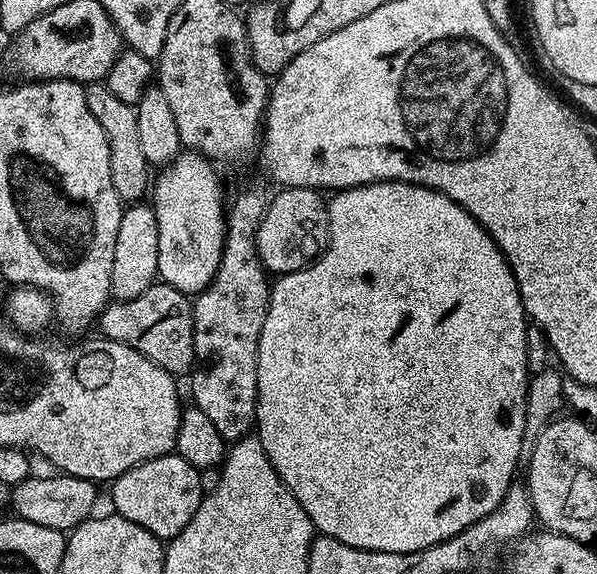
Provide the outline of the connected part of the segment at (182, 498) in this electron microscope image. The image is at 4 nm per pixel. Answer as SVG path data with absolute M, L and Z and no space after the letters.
M176 454L160 456L135 465L112 481L111 488L112 511L135 522L135 526L143 526L143 530L155 534L162 542L178 536L183 526L187 526L187 522L195 518L195 510L199 510L203 495L199 469Z

